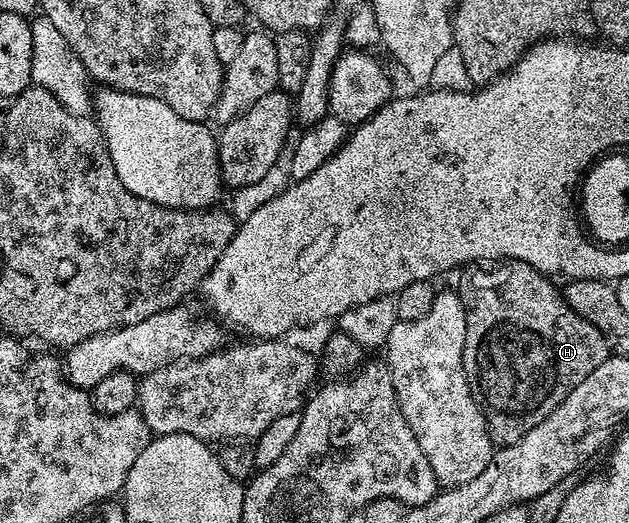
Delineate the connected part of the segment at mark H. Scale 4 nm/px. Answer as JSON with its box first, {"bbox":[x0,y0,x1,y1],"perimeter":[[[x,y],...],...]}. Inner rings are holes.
{"bbox":[458,260,610,447],"perimeter":[[[500,260],[487,268],[472,264],[461,274],[464,275],[458,293],[466,312],[464,371],[484,411],[488,435],[497,447],[509,446],[522,440],[530,428],[542,424],[579,382],[610,357],[610,347],[590,320],[582,320],[566,304],[561,287],[556,287],[549,275],[538,272],[530,264],[515,260]]]}

